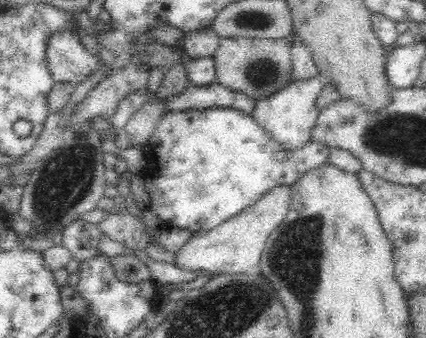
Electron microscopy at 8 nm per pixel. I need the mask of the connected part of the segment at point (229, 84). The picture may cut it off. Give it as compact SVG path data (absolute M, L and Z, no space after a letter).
M241 37L240 39L222 39L219 50L212 56L214 57L217 83L255 100L266 98L266 96L286 87L293 78L290 48L289 38L252 38L250 40Z

